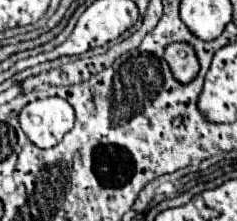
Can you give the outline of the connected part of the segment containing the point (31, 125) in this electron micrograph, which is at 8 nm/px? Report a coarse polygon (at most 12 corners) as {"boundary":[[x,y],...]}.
{"boundary":[[61,97],[23,107],[21,129],[37,147],[53,147],[75,123]]}

